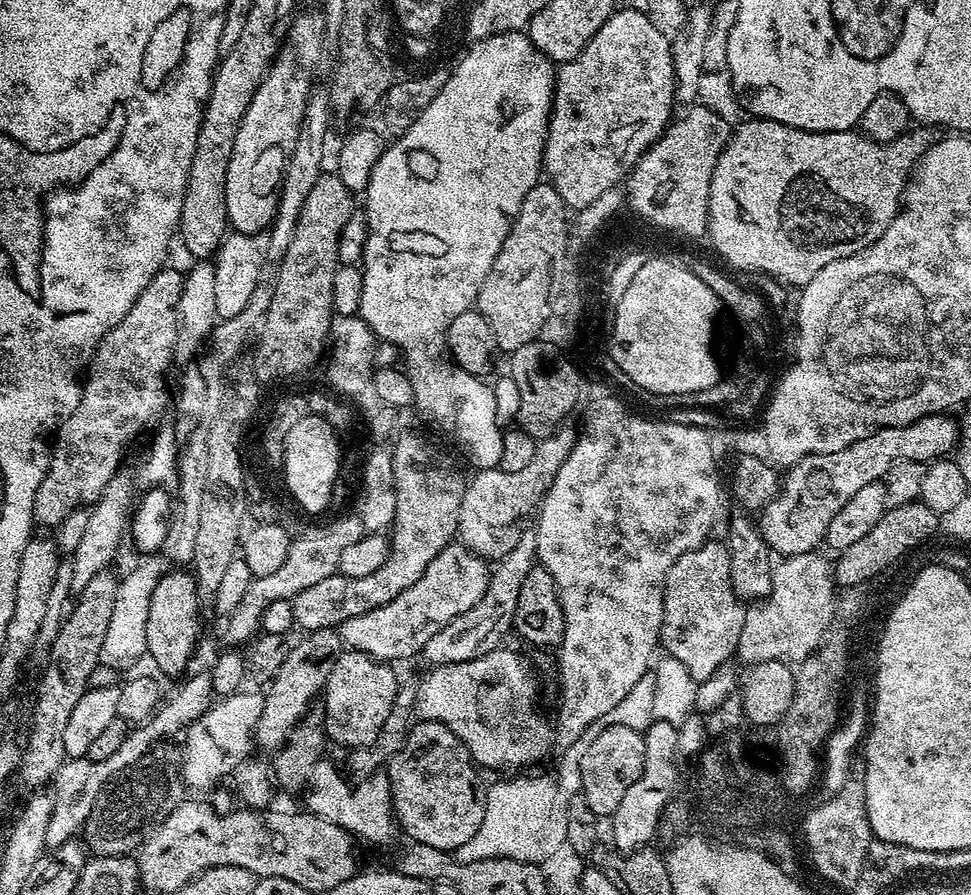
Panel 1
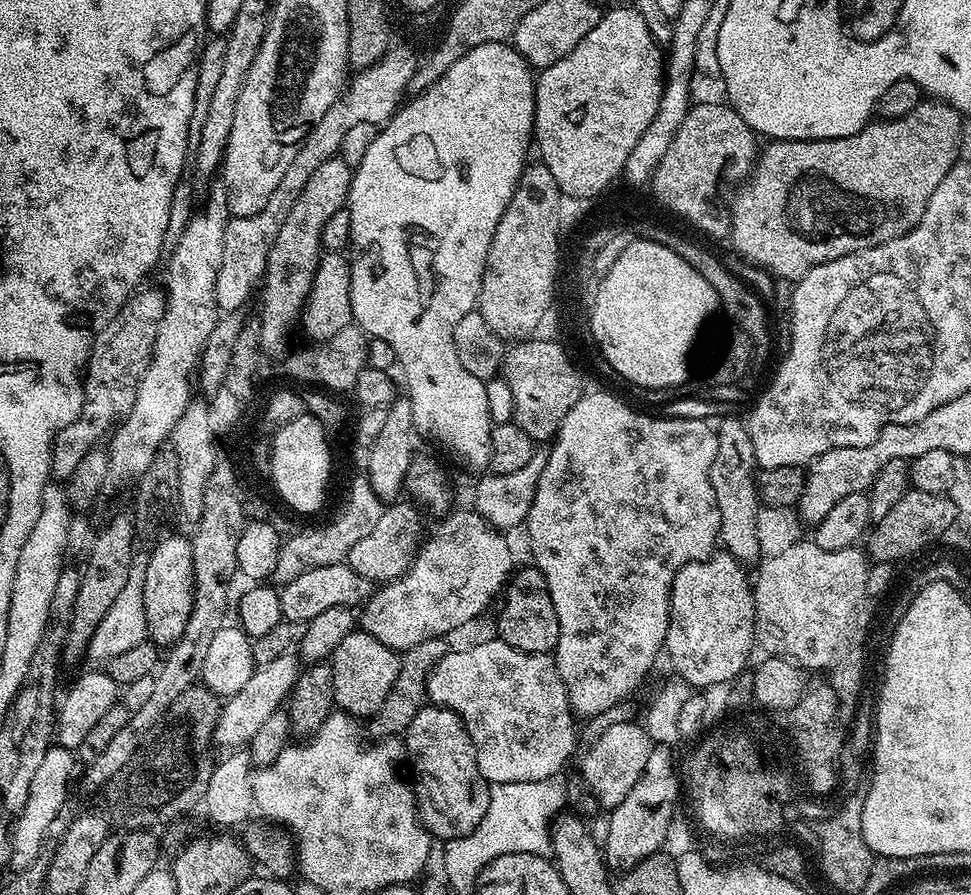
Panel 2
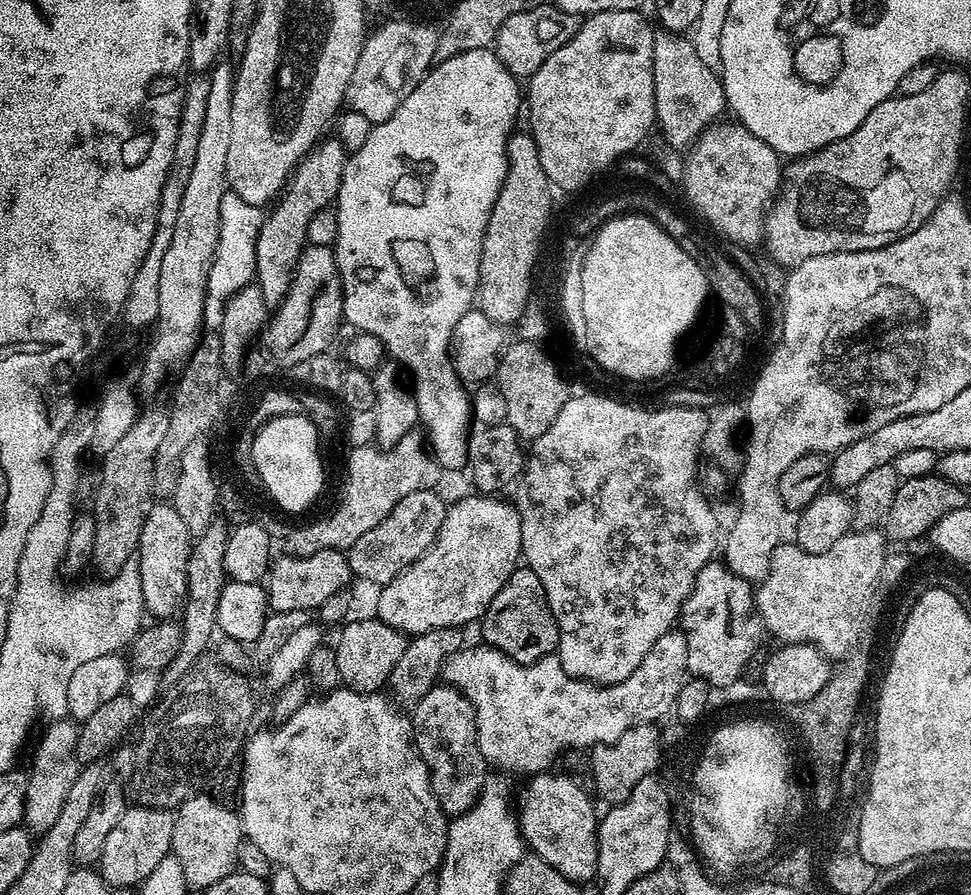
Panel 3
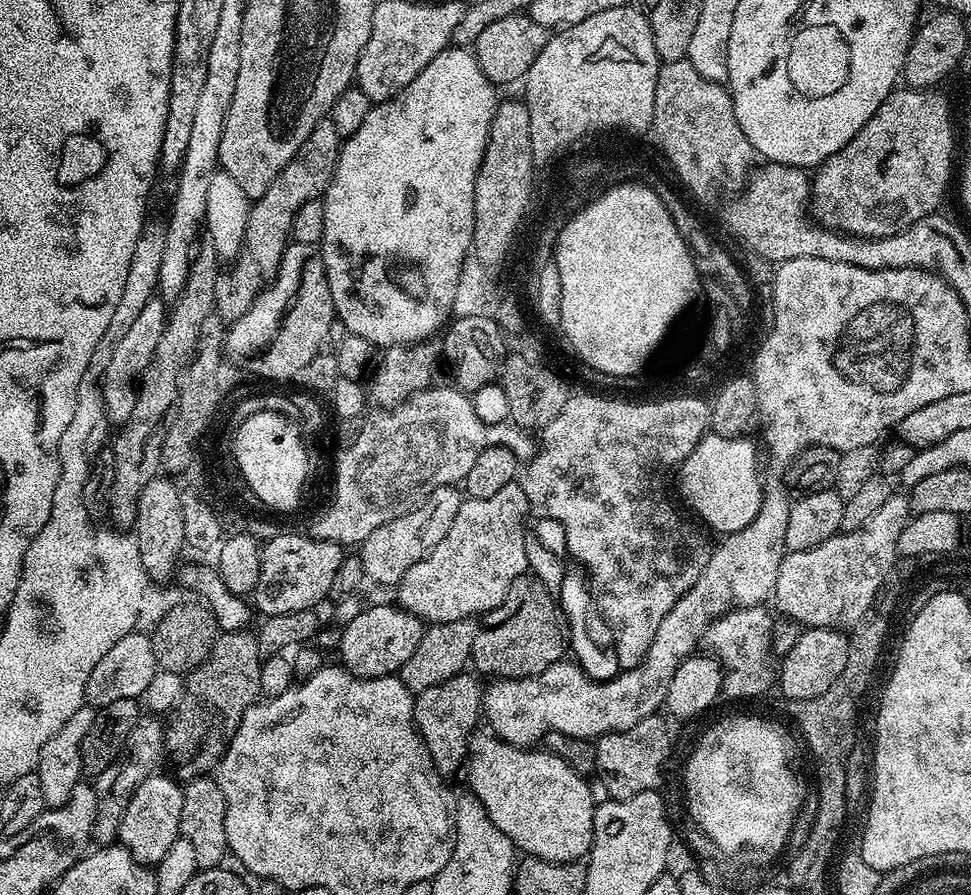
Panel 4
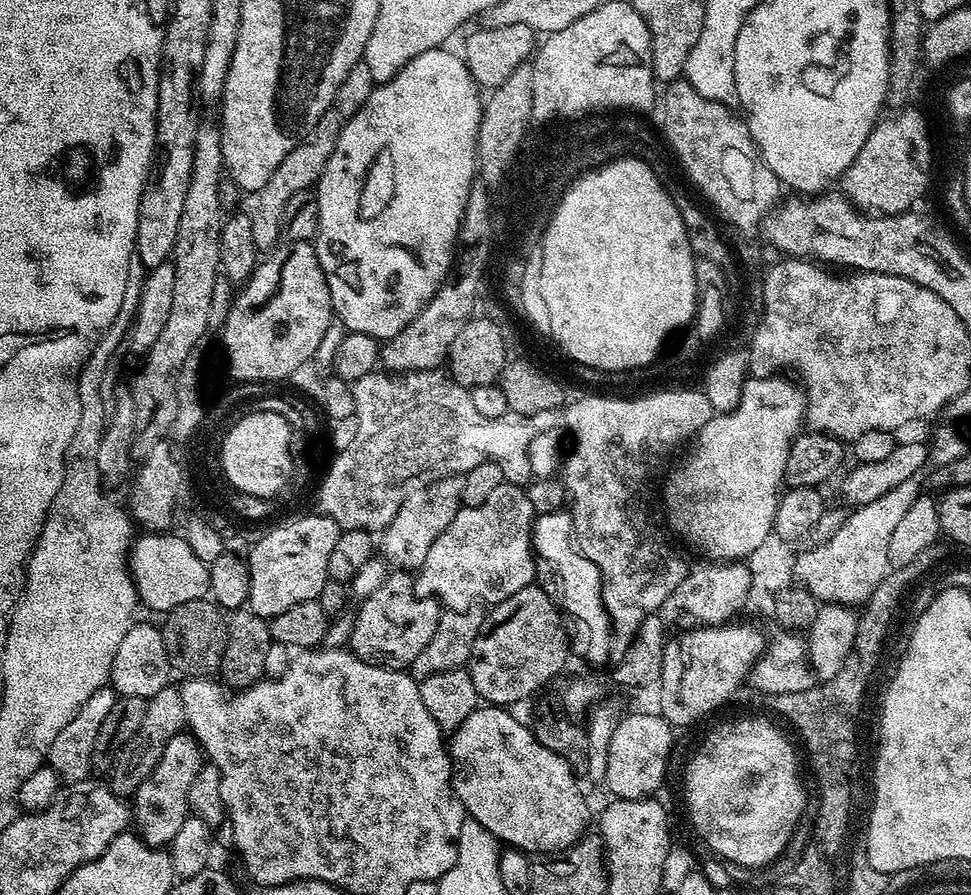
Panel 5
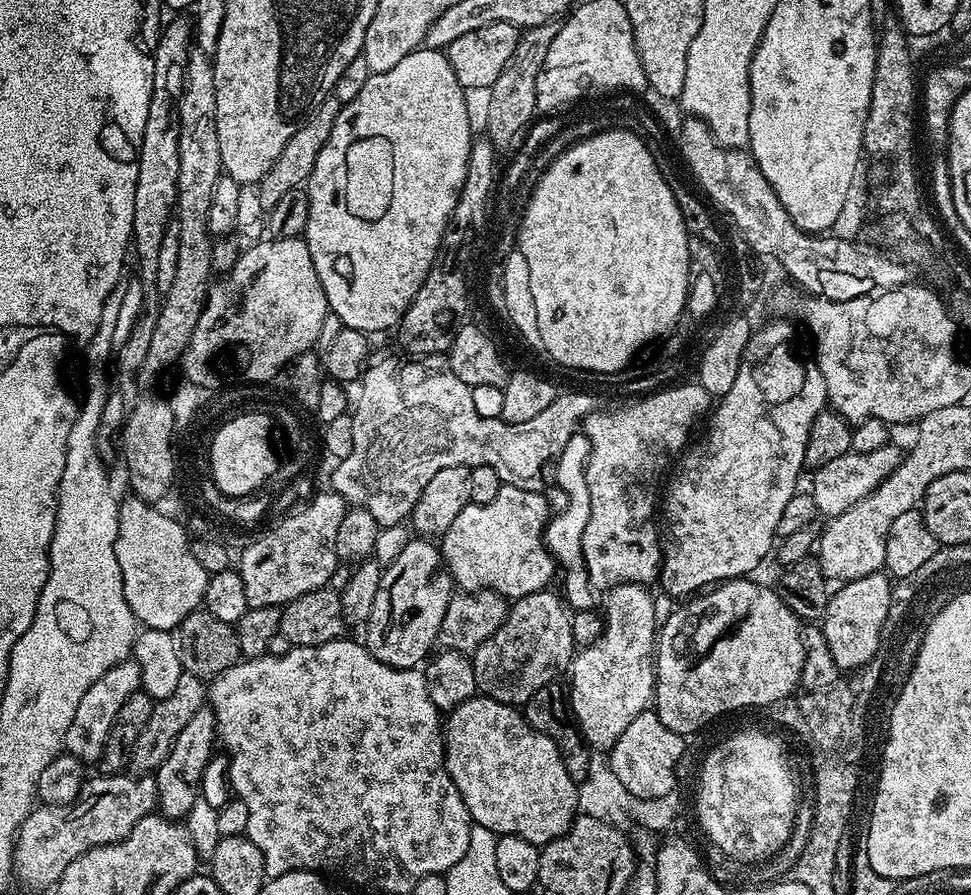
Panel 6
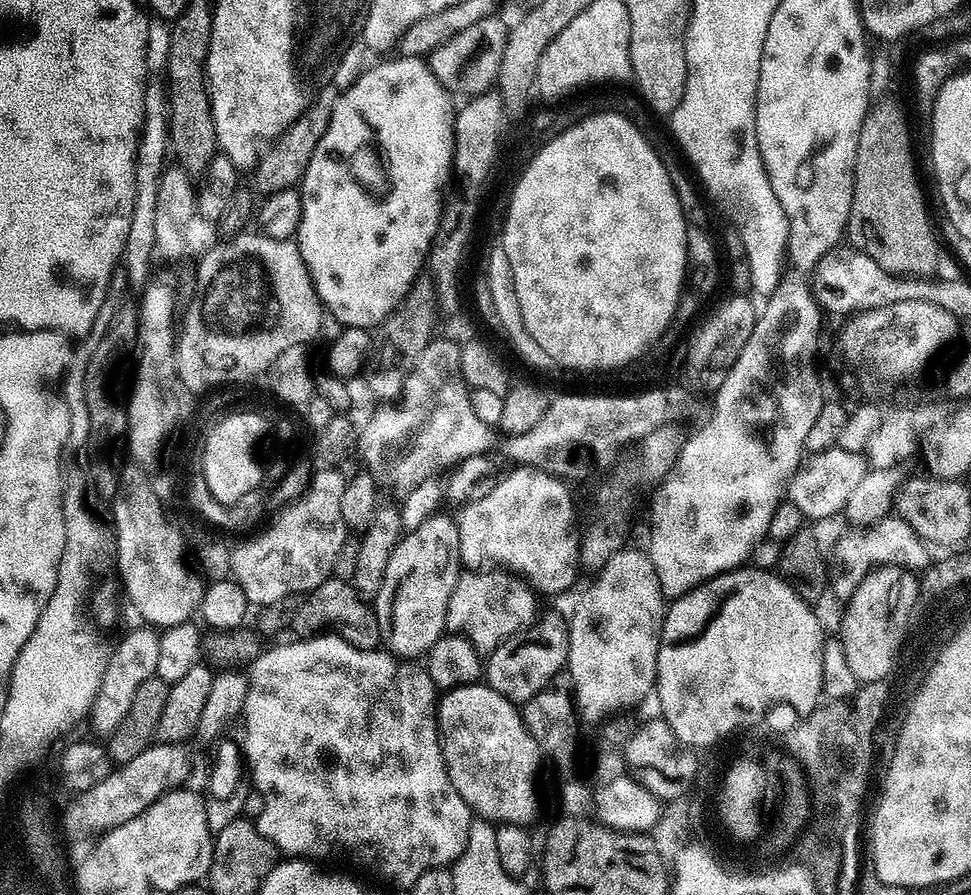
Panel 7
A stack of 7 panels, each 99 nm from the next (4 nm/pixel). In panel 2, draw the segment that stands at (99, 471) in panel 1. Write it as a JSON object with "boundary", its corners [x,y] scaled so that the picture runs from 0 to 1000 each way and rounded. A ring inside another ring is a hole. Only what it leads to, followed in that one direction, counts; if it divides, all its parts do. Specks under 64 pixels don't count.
{"boundary":[[[145,321],[137,326],[134,334],[122,346],[122,351],[109,365],[100,371],[95,383],[95,393],[84,416],[87,426],[87,448],[84,458],[72,476],[68,476],[58,487],[54,496],[55,533],[69,534],[76,530],[80,516],[94,501],[104,495],[117,476],[124,474],[135,455],[138,454],[140,436],[160,391],[160,374],[172,344],[170,327],[163,321]]]}

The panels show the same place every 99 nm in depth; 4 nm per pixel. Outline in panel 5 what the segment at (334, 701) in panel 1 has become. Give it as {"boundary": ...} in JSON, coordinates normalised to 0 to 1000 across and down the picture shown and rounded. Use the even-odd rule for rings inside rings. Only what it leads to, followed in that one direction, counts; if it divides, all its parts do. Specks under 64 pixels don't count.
{"boundary":[[[420,637],[401,638],[393,655],[375,668],[370,677],[371,684],[366,685],[361,728],[373,740],[409,749],[419,747],[426,735],[439,726],[439,717],[443,717],[451,704],[455,683],[453,672],[428,663],[425,640]]]}

